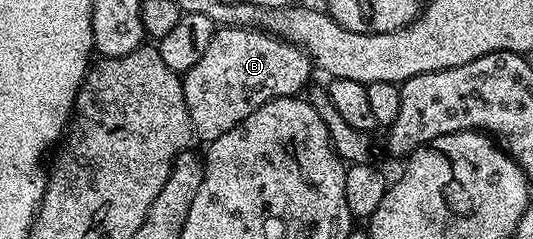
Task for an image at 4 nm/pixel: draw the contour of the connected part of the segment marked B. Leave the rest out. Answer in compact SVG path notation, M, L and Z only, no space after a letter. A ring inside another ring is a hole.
M217 27L214 38L210 38L210 47L202 54L202 58L190 70L183 73L184 97L186 98L186 110L190 110L190 122L192 131L204 142L211 142L222 138L234 126L238 126L258 106L262 106L267 100L277 100L283 96L300 96L309 87L314 65L308 59L307 54L301 48L295 48L286 40L278 36L260 31L259 28L230 28Z

